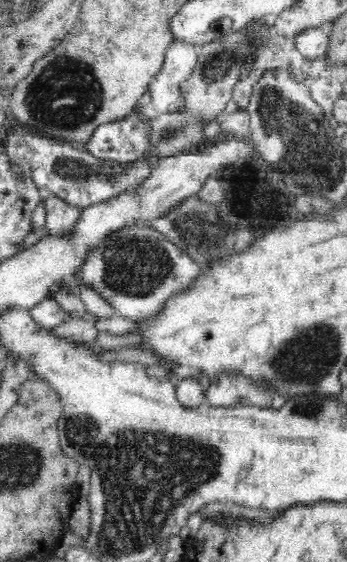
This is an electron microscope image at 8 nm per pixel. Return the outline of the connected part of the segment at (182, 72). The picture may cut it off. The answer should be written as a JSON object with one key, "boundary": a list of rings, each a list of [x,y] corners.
{"boundary":[[[179,43],[165,50],[164,62],[148,83],[149,99],[159,113],[172,112],[182,104],[179,84],[191,75],[197,58],[195,44]]]}

